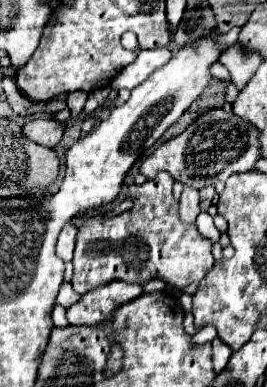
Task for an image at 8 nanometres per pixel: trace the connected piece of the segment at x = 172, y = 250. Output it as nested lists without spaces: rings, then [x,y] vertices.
[[[160,171],[154,179],[142,185],[128,185],[128,195],[134,203],[132,209],[120,215],[94,215],[86,217],[78,227],[74,249],[74,277],[72,287],[84,295],[98,285],[114,279],[144,285],[150,279],[162,279],[176,289],[200,281],[214,265],[210,253],[210,239],[202,237],[196,225],[184,225],[178,215],[178,201],[172,195],[172,177]]]

